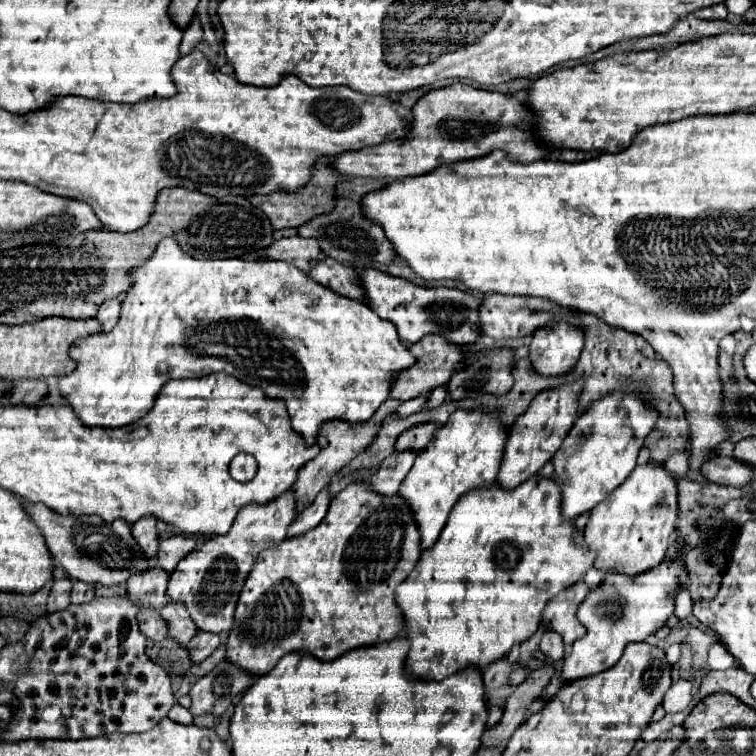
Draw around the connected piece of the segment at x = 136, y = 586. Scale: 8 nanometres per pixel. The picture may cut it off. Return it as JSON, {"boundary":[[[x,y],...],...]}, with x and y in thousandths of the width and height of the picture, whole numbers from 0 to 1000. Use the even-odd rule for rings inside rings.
{"boundary":[[[197,753],[192,758],[179,758],[168,766],[168,787],[173,790],[173,795],[184,798],[184,806],[212,806],[224,794],[220,784],[221,769],[224,769],[224,761],[213,753]]]}

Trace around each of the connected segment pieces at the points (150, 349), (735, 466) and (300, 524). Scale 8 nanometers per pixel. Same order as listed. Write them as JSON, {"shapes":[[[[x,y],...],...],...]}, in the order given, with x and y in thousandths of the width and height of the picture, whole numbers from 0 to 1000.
{"shapes":[[[[221,313],[210,321],[205,337],[189,353],[184,353],[173,361],[173,372],[179,372],[179,377],[176,377],[176,382],[171,382],[171,388],[163,398],[163,417],[155,427],[155,433],[147,435],[144,440],[126,440],[126,443],[102,448],[97,454],[97,459],[91,462],[94,475],[102,478],[102,488],[94,496],[86,496],[86,499],[78,501],[81,520],[97,536],[97,544],[102,546],[102,552],[112,562],[120,562],[120,565],[123,562],[131,562],[131,565],[165,565],[168,560],[179,560],[181,554],[194,549],[194,544],[200,544],[200,538],[205,533],[205,522],[210,522],[216,507],[221,507],[224,501],[255,501],[255,499],[271,499],[279,491],[298,491],[298,493],[311,496],[313,501],[324,504],[327,509],[343,509],[348,515],[348,520],[358,528],[374,528],[377,536],[380,536],[380,544],[382,544],[388,570],[401,575],[406,589],[417,589],[425,562],[438,557],[438,554],[454,554],[454,557],[462,557],[462,560],[488,557],[493,552],[493,546],[501,541],[501,536],[515,525],[517,507],[528,499],[528,493],[552,480],[552,475],[541,467],[538,456],[530,454],[520,427],[515,427],[509,422],[501,422],[501,417],[496,417],[496,411],[491,411],[491,406],[485,406],[483,401],[464,398],[454,390],[417,374],[409,364],[403,364],[401,358],[396,358],[393,353],[388,353],[382,348],[324,345],[324,343],[287,343],[287,345],[255,343],[237,327],[237,321],[231,316]]],[[[946,604],[935,607],[930,615],[930,628],[935,628],[938,639],[948,642],[967,642],[967,644],[985,644],[991,642],[999,620],[970,607],[970,604]]],[[[427,644],[427,649],[422,649],[422,655],[417,657],[417,663],[396,681],[396,687],[390,687],[382,700],[380,700],[380,708],[388,710],[388,708],[398,708],[414,697],[419,697],[430,679],[433,679],[433,671],[435,671],[435,663],[438,663],[438,652],[435,652],[435,644]]]]}

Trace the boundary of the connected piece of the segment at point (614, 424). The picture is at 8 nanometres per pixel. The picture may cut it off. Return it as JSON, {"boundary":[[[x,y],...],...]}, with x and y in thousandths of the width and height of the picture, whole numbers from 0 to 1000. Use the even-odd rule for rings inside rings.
{"boundary":[[[811,520],[784,533],[763,552],[753,575],[731,602],[731,631],[742,644],[742,679],[747,687],[763,687],[795,665],[819,644],[843,615],[845,594],[869,557],[869,546],[851,533],[843,520]]]}

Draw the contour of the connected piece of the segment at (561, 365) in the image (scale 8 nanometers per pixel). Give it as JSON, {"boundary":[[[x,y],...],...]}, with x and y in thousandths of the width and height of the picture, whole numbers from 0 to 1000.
{"boundary":[[[753,433],[750,438],[739,438],[739,435],[713,435],[708,443],[705,443],[705,451],[700,456],[700,478],[702,478],[702,485],[713,493],[713,496],[721,496],[721,499],[737,499],[737,496],[747,496],[753,493],[763,475],[766,475],[766,467],[771,462],[771,438],[769,435],[761,435],[761,433]]]}

